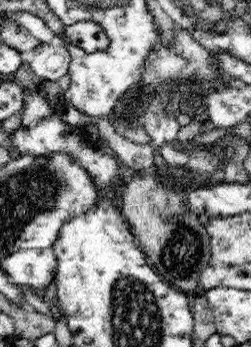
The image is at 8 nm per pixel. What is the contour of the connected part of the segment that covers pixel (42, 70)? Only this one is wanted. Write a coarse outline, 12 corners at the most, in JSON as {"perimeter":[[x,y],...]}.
{"perimeter":[[56,40],[21,53],[44,81],[68,75],[69,50]]}

